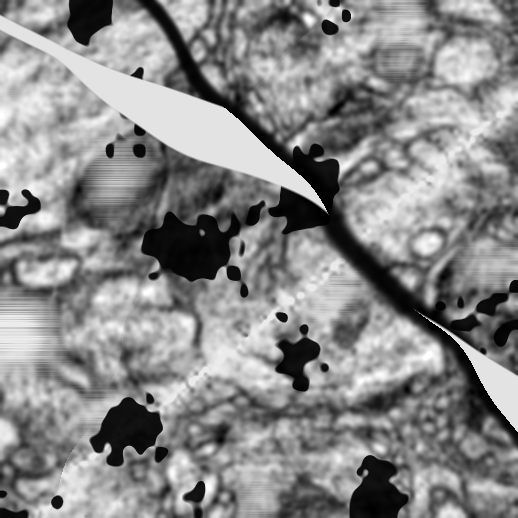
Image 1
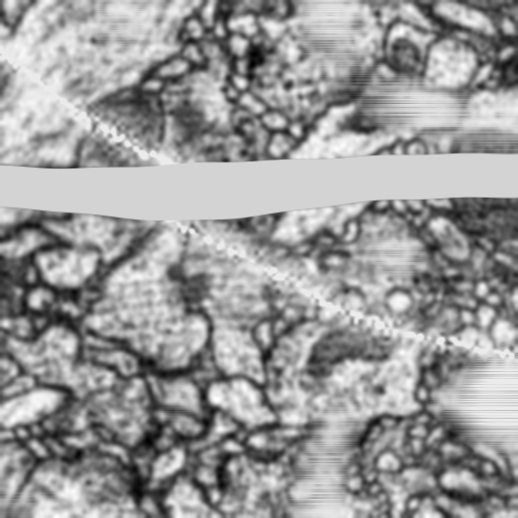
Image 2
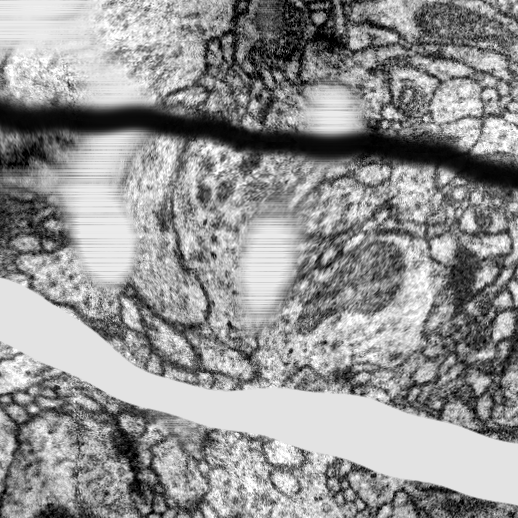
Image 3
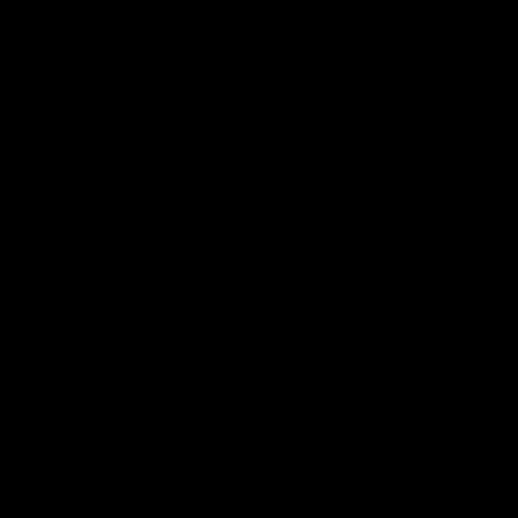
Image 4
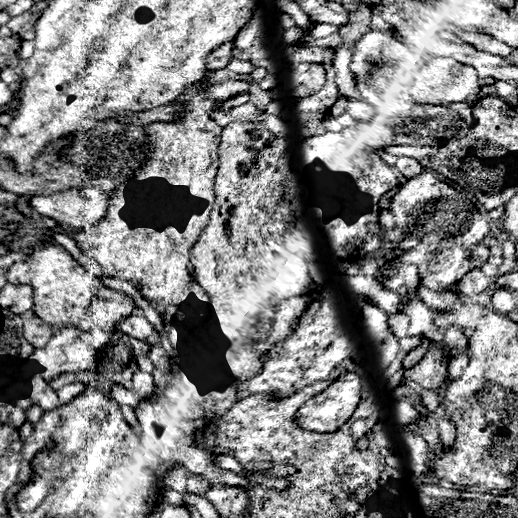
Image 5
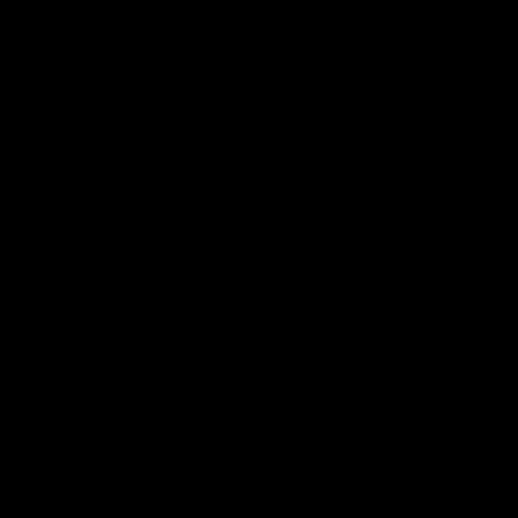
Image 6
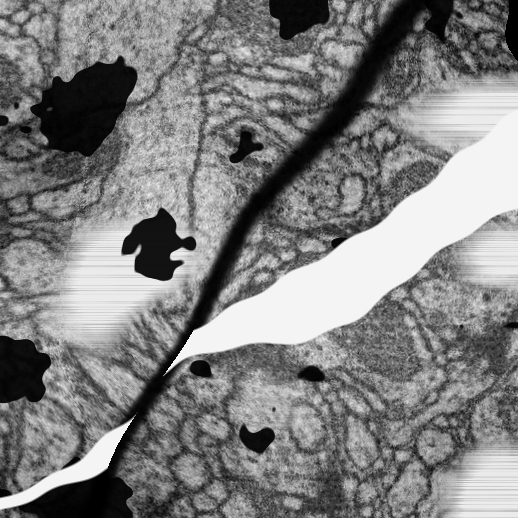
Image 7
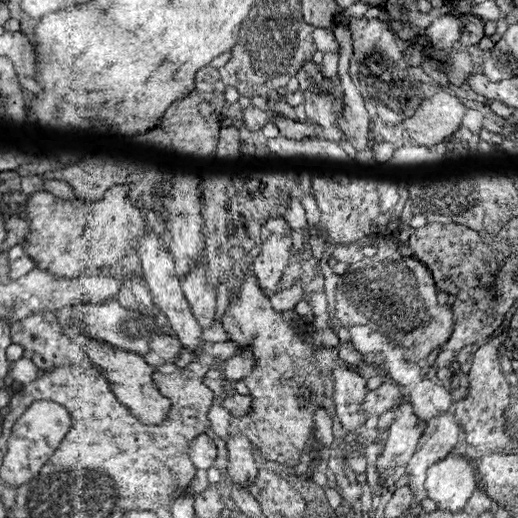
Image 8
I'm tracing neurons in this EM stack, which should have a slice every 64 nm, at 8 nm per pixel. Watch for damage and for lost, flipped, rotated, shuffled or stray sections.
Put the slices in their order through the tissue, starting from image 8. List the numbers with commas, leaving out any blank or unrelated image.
8, 7, 5, 3, 2, 1

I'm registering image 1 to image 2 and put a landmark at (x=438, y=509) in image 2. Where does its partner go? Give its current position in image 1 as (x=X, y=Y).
(x=461, y=508)

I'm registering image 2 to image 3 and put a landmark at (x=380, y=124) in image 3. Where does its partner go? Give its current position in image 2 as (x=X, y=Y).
(x=364, y=75)

